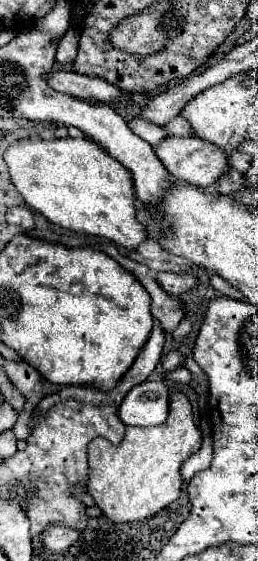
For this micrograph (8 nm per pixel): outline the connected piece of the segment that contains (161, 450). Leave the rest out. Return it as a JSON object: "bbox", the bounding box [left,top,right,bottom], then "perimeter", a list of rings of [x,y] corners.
{"bbox":[88,391,202,523],"perimeter":[[[182,391],[170,393],[168,421],[162,425],[142,429],[126,427],[126,435],[118,447],[106,439],[96,437],[88,445],[90,479],[88,493],[102,509],[102,513],[116,523],[132,523],[154,517],[182,495],[180,465],[194,455],[202,445],[202,433],[194,423],[192,405]]]}

